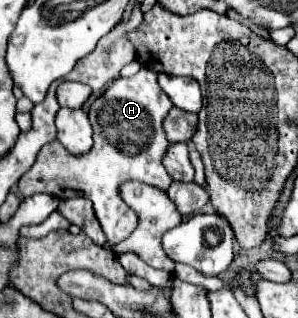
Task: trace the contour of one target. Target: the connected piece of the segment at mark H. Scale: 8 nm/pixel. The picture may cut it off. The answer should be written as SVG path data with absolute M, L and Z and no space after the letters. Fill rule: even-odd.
M141 68L131 78L117 78L99 98L93 100L89 108L89 120L95 140L91 152L87 152L85 156L73 156L57 139L51 144L45 144L35 164L21 176L19 192L23 196L31 196L35 192L51 194L51 188L61 188L83 194L93 202L95 216L107 236L107 244L119 244L137 226L137 218L119 196L119 184L137 180L167 190L173 182L161 162L169 148L163 120L167 118L167 112L171 108L171 100L157 84L157 72Z

